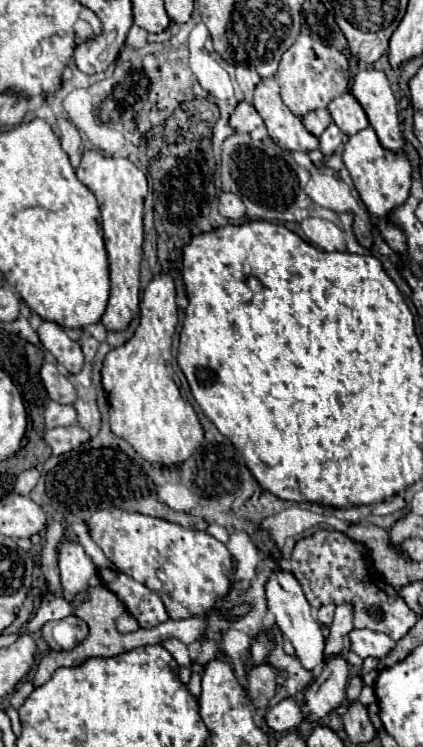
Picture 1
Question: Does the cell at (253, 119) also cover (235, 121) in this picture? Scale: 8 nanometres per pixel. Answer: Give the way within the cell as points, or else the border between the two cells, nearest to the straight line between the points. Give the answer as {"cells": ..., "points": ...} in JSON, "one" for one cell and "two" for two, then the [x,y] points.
{"cells":"one","points":[[244,125]]}

